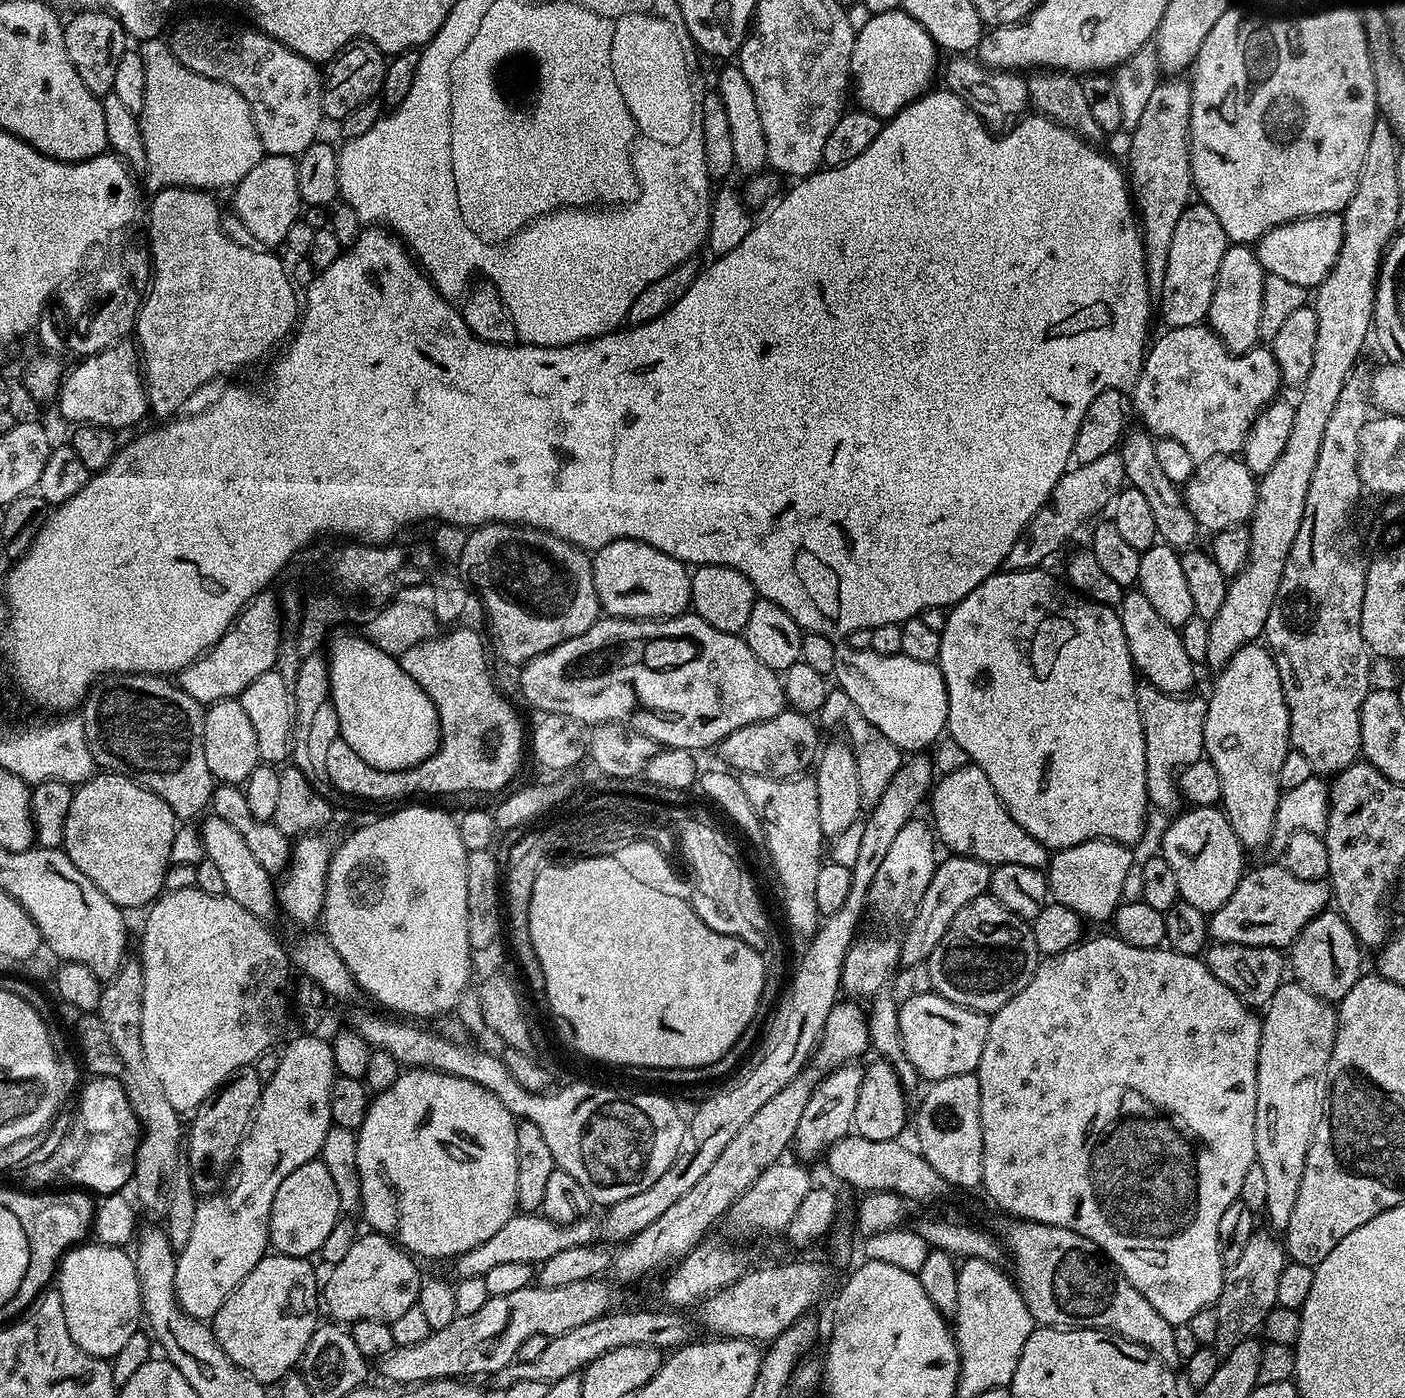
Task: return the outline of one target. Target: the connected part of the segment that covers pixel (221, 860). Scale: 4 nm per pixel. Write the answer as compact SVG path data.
M208 814L203 817L203 820L204 824L199 825L199 830L204 855L207 860L214 862L214 867L220 871L226 885L224 895L238 902L238 906L250 910L250 914L254 914L262 921L267 921L268 916L277 915L278 888L274 883L273 873L268 872L254 859L254 854L246 847L246 838L242 838L242 834L238 834L238 830L234 830L234 826L226 822L226 818Z

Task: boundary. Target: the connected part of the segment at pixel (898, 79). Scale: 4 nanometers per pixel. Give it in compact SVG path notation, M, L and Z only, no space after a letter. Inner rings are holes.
M897 10L895 12L877 12L862 26L862 30L856 33L854 50L852 51L851 79L854 81L854 96L860 99L859 107L863 111L881 118L891 118L900 113L912 100L917 100L925 92L933 87L932 75L937 75L936 55L938 49L936 43L926 34L926 30L908 12Z

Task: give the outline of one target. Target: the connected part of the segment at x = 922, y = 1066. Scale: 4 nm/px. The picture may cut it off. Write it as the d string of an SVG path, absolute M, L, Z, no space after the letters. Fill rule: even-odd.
M935 991L917 996L905 995L903 999L904 1001L901 999L898 1004L898 1026L902 1034L904 1052L908 1055L909 1062L916 1067L917 1077L924 1079L925 1076L925 1081L931 1082L942 1078L954 1078L954 1074L975 1073L982 1058L982 1046L986 1046L989 1017L973 1008L964 1008L960 1004L950 1002Z

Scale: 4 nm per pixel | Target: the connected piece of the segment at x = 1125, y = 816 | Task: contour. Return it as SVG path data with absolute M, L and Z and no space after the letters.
M1043 567L1009 572L1001 570L986 577L966 598L951 605L946 626L940 631L940 659L938 665L948 695L947 735L962 750L966 750L969 761L976 764L990 778L994 794L1006 806L1010 818L1026 830L1049 850L1078 846L1093 838L1114 840L1118 844L1135 845L1135 840L1144 832L1144 815L1150 812L1150 801L1146 790L1146 742L1142 730L1142 718L1138 714L1136 686L1138 673L1132 662L1132 655L1126 646L1126 634L1122 630L1120 613L1086 600L1075 591L1059 584Z

